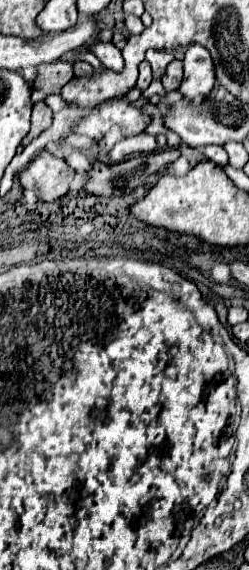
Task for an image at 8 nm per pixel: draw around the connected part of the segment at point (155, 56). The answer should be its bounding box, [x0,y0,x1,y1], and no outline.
[147,49,175,79]

